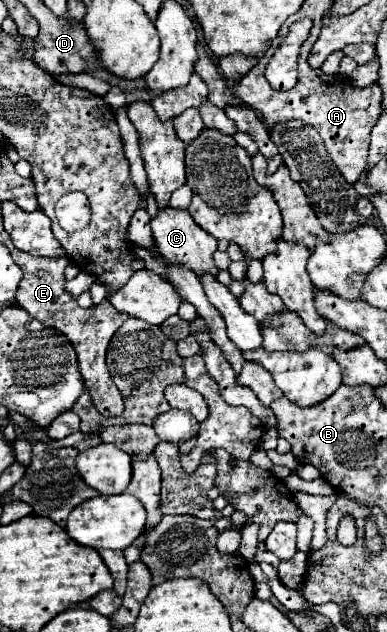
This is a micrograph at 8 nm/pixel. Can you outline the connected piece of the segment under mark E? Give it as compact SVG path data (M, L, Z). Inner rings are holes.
M20 253L24 257L18 259L24 271L24 277L18 285L16 291L16 303L18 307L22 307L24 311L28 311L30 317L38 319L42 325L46 327L54 327L58 329L62 335L68 337L68 341L72 343L76 355L78 355L78 371L84 379L84 385L92 397L94 407L108 417L116 417L122 413L124 409L124 401L120 397L120 391L114 387L114 381L108 373L106 367L106 349L108 343L112 339L112 335L118 331L118 327L128 319L124 313L118 313L110 301L102 301L96 307L90 309L82 309L78 307L76 299L64 291L64 269L68 265L66 259L56 259L56 257L30 257L28 253Z

